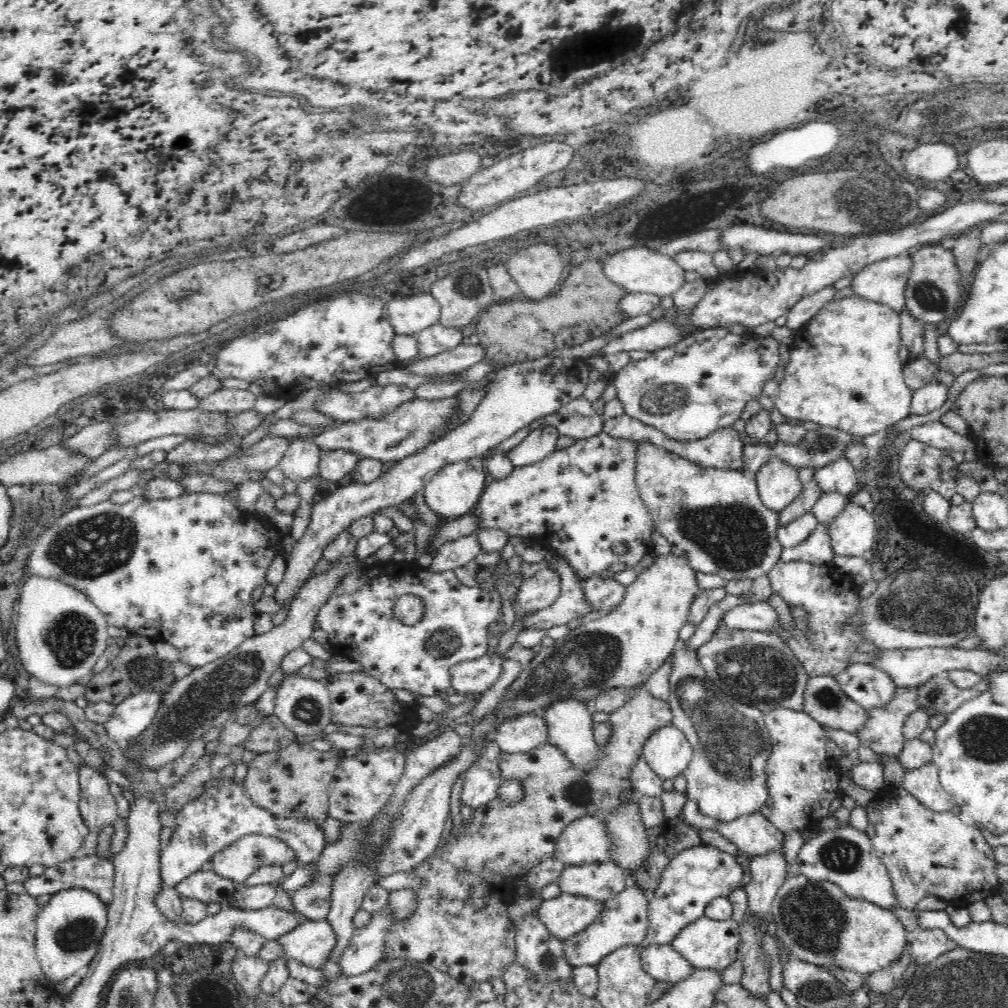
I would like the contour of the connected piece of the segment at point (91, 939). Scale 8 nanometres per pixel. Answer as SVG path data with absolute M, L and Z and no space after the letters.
M67 888L55 892L37 916L36 952L50 988L72 975L83 974L96 956L107 925L104 901L84 888Z

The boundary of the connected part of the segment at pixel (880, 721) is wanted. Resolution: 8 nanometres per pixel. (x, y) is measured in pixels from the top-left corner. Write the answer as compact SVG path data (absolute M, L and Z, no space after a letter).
M896 687L895 695L884 708L868 711L870 720L864 730L858 731L858 739L878 756L900 758L905 743L903 727L908 716L920 708L916 687Z

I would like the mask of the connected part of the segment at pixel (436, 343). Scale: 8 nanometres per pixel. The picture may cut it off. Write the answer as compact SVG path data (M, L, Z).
M440 323L421 330L416 337L419 355L422 357L436 356L466 341L458 327L446 327Z

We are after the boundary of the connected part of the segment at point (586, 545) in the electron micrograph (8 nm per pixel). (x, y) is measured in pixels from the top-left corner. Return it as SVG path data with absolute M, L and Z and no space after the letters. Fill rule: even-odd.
M606 431L599 432L596 436L587 438L587 439L578 439L575 442L565 447L561 450L555 450L553 453L550 453L550 456L547 456L545 459L538 461L534 464L527 464L523 467L515 467L512 472L506 478L493 478L492 482L487 483L486 488L478 500L478 504L473 508L472 514L478 517L478 530L480 529L500 529L506 531L510 534L509 538L511 541L523 540L524 537L530 538L532 544L540 545L542 548L548 550L555 556L564 555L565 560L569 563L569 566L572 566L576 575L580 579L586 580L602 572L603 570L608 570L608 568L614 563L623 563L627 568L636 568L640 563L640 560L644 556L650 554L654 551L654 545L652 545L652 533L655 530L655 526L650 516L650 513L647 511L646 505L643 503L641 496L639 495L639 490L637 489L635 483L635 464L637 459L637 444L632 440L620 439L606 433ZM614 544L624 544L627 546L627 550L623 554L614 553L612 546Z

